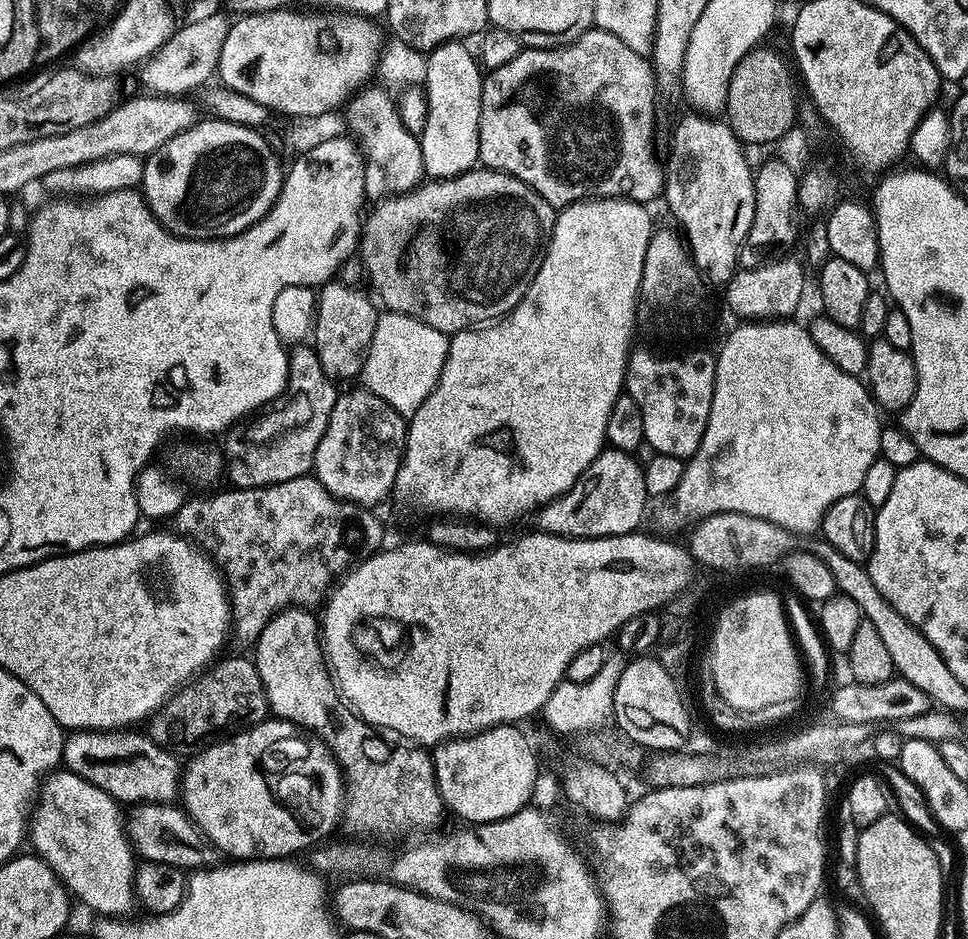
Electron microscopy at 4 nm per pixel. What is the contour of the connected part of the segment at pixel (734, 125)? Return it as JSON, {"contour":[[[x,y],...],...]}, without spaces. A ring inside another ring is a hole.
{"contour":[[[757,46],[734,66],[726,94],[724,112],[726,123],[742,145],[773,144],[782,134],[794,127],[798,120],[796,101],[798,94],[792,86],[793,69],[772,48]]]}

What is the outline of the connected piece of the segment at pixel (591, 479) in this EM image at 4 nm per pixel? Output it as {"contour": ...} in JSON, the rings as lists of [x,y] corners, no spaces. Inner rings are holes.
{"contour":[[[611,446],[605,447],[598,458],[578,478],[578,482],[565,496],[559,496],[539,509],[539,527],[556,536],[571,536],[577,540],[593,540],[603,536],[621,536],[637,531],[641,527],[640,519],[644,516],[644,507],[650,503],[650,497],[644,481],[644,469],[633,453],[620,452]]]}

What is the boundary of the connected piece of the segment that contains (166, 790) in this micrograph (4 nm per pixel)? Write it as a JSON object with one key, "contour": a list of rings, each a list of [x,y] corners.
{"contour":[[[76,730],[64,741],[63,767],[106,790],[121,805],[172,804],[182,779],[177,757],[136,730]]]}

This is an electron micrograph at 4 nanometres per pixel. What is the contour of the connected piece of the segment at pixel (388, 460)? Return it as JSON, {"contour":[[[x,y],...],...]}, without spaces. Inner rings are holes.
{"contour":[[[341,391],[334,402],[334,410],[330,410],[330,422],[326,426],[326,434],[322,434],[322,442],[318,442],[314,475],[317,480],[340,500],[361,506],[376,506],[379,500],[389,499],[400,463],[404,457],[404,443],[408,437],[408,425],[405,417],[400,416],[394,407],[372,392]]]}

